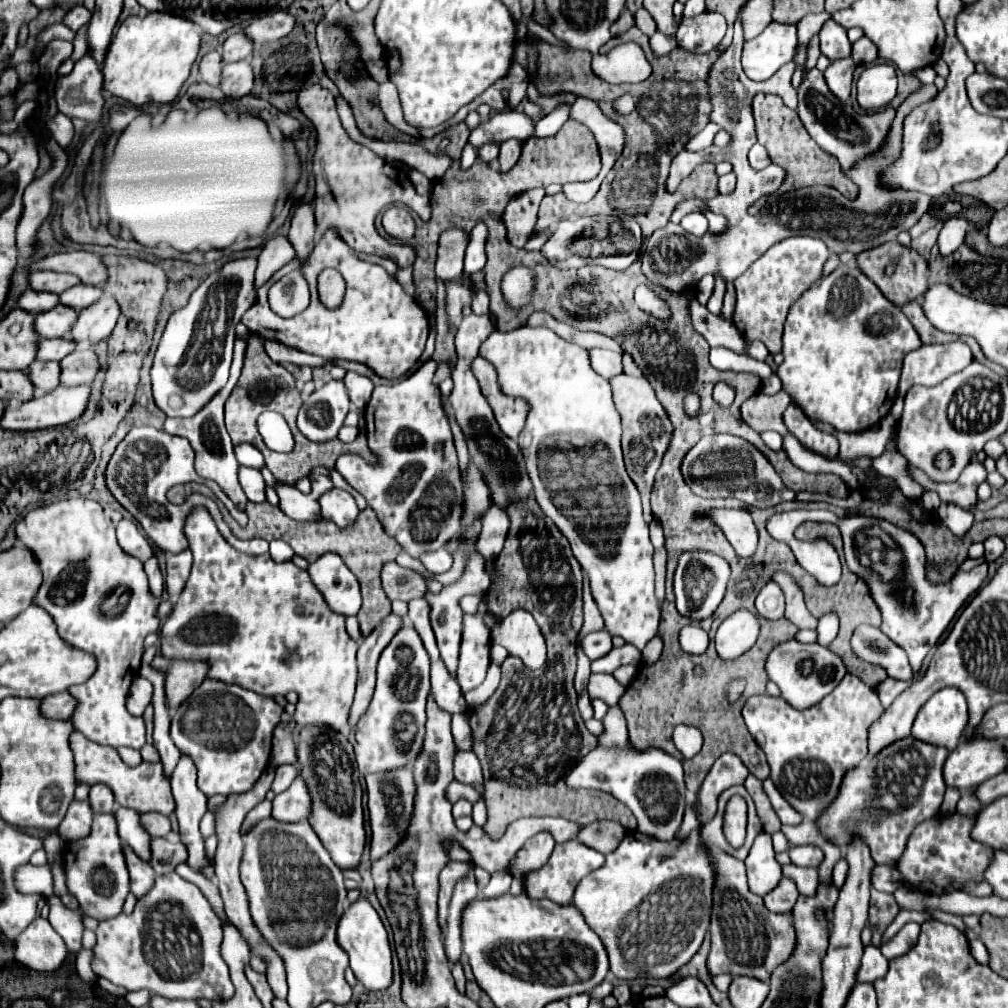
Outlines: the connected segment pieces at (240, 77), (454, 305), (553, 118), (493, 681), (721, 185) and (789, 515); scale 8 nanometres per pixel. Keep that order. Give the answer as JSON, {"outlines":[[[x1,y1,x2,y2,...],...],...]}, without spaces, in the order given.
{"outlines":[[[249,59,225,65,223,73,221,73,221,85,219,87,227,97,247,95,253,87,253,71,251,71]],[[457,279,445,281,445,291,447,291,447,301,445,301,445,313,449,325,458,326,463,318,463,303,471,303,471,291,461,289,461,283]],[[559,105,553,113,545,115,539,123,535,123,533,137,551,137,551,135,555,135,567,119,569,119,569,105]],[[491,665,489,671,487,671,485,681,483,681,477,689,473,689,473,691,469,691,469,693,465,695,467,709,471,709,471,711,473,711,473,709,479,709,479,707,495,693,495,689,497,689,497,685,499,685,499,677,501,677,499,667,497,667,497,665]],[[733,172,722,175,718,180,718,191,720,194,731,193,736,186,736,176]],[[793,509,793,511,783,511,783,513,775,513,767,519,767,533,783,543,789,543,789,539,793,537,793,529,797,525,801,525,803,521,813,521,819,519,821,521,821,511,805,511,805,509]]]}

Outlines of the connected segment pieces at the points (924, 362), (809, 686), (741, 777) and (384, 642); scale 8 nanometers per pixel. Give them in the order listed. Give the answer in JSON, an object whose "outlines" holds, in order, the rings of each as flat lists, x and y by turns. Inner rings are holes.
{"outlines":[[[949,341,941,345,921,345,903,359,899,379,899,395,903,397,911,385,937,385,949,375,965,369,973,355,965,341]],[[785,641,773,647,773,651,767,657,765,671,771,681,766,686,766,693,771,696,780,696,795,709,807,709,815,703,819,703,825,695,833,691,833,687,845,677,847,669,841,663,837,655,833,655,827,647,821,647,819,643,799,643,799,641]],[[729,753,721,755,713,763,711,771,707,773,707,777,695,797,701,821,707,821,716,814,719,793,729,789,731,785,743,785,747,775,749,775,749,769,741,763,741,759,737,755,729,755]],[[393,613,389,617,383,619,381,625,377,625,373,629,373,633,369,637,363,639,363,643,359,645,357,651,357,669,359,669,359,677,357,677,357,693,355,693,355,701,351,705,349,711,349,727,355,727,357,719,361,719,361,715,365,715,371,697,373,697,373,689,375,689,375,667,377,667,377,659,381,655,381,651,389,645,389,641,393,639,393,635,397,633,401,625,401,619,395,617]]]}

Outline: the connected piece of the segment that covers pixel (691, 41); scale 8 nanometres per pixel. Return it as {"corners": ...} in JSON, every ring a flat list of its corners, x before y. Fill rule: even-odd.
{"corners":[[705,9,695,17,683,17,677,35,677,47,691,53,709,53,723,39,727,29,721,13]]}

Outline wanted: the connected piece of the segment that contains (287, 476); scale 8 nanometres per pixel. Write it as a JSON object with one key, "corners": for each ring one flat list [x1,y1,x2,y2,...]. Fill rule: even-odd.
{"corners":[[299,429,293,431,295,449,291,453,277,453,267,449,265,465,275,475,275,479,293,485,299,477,307,477,311,467,335,467,339,455,353,451,353,445,345,445,343,441,329,441,329,443,313,443,305,439]]}

